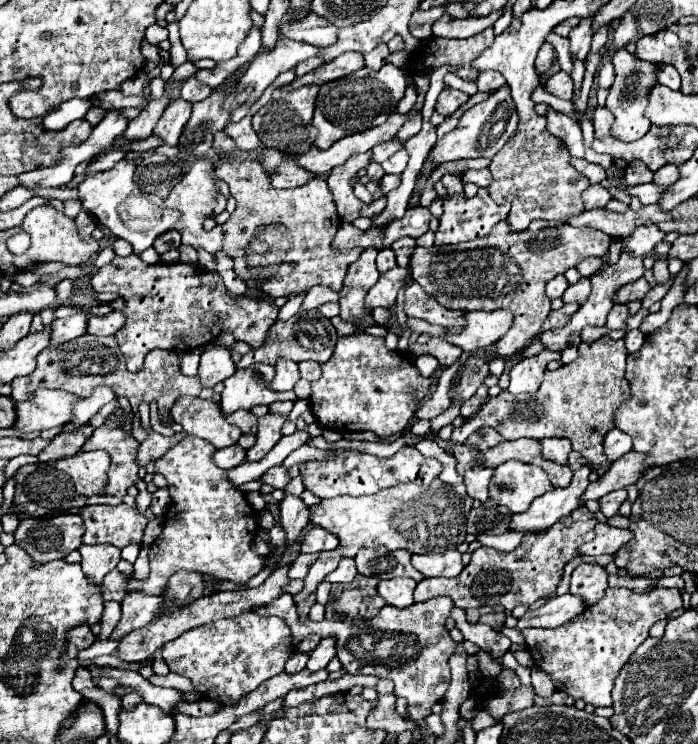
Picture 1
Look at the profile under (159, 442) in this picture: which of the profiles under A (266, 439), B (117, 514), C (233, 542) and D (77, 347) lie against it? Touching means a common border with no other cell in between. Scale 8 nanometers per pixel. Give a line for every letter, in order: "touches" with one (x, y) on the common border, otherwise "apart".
A: apart
B: apart
C: touches (172, 448)
D: touches (146, 438)

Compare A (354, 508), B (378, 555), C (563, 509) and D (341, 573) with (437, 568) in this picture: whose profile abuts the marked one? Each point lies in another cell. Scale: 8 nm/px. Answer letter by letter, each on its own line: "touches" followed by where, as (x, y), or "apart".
A: touches (434, 552)
B: touches (415, 567)
C: apart
D: apart

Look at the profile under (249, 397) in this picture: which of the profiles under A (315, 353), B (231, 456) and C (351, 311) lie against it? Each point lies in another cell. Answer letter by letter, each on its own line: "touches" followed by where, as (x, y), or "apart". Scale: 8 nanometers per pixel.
A: touches (255, 363)
B: apart
C: apart

